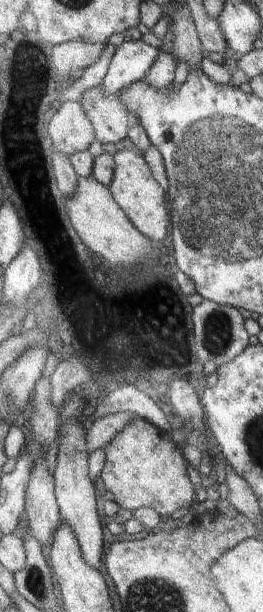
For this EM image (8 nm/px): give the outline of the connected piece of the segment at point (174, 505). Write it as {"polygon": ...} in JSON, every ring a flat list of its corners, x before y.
{"polygon":[[145,418,133,419,125,431,117,433,105,447,107,463,100,476,105,489,114,495,119,505,130,511,141,507,151,507,159,515,176,517,179,512,189,511,194,517,203,513,194,511,195,489,187,475,187,461,183,457,183,448,165,432]]}

